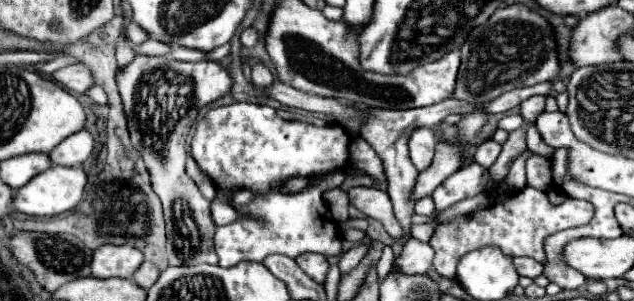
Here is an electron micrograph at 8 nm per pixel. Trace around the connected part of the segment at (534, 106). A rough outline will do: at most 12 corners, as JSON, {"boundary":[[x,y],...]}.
{"boundary":[[529,97],[521,103],[521,115],[535,121],[545,109],[545,97]]}

